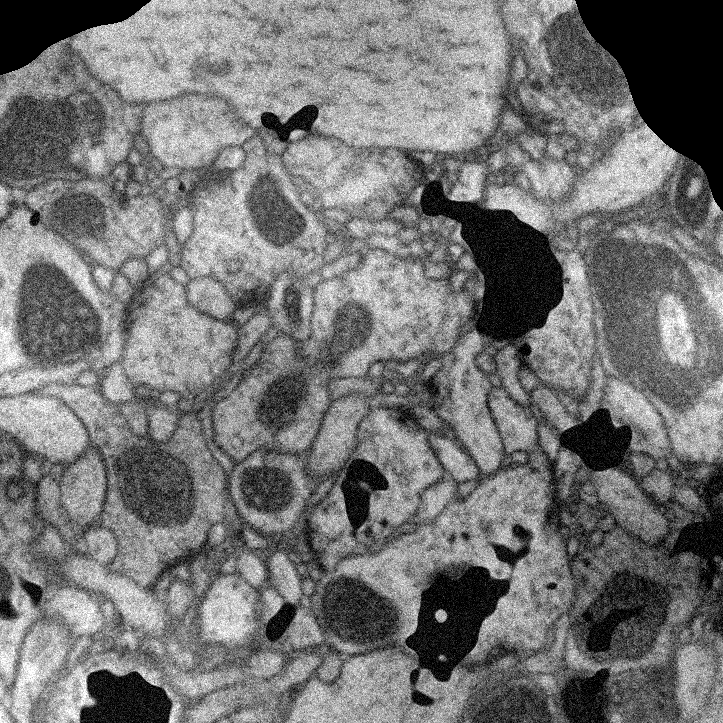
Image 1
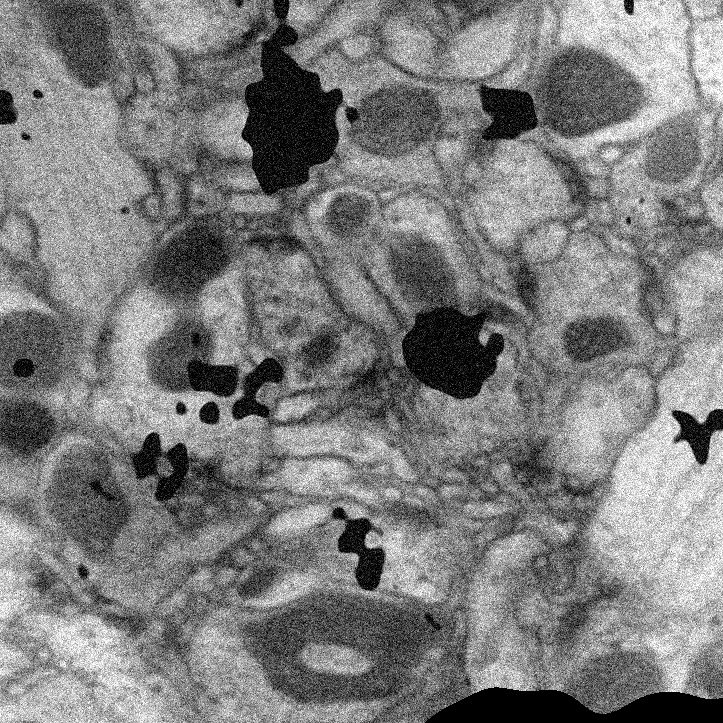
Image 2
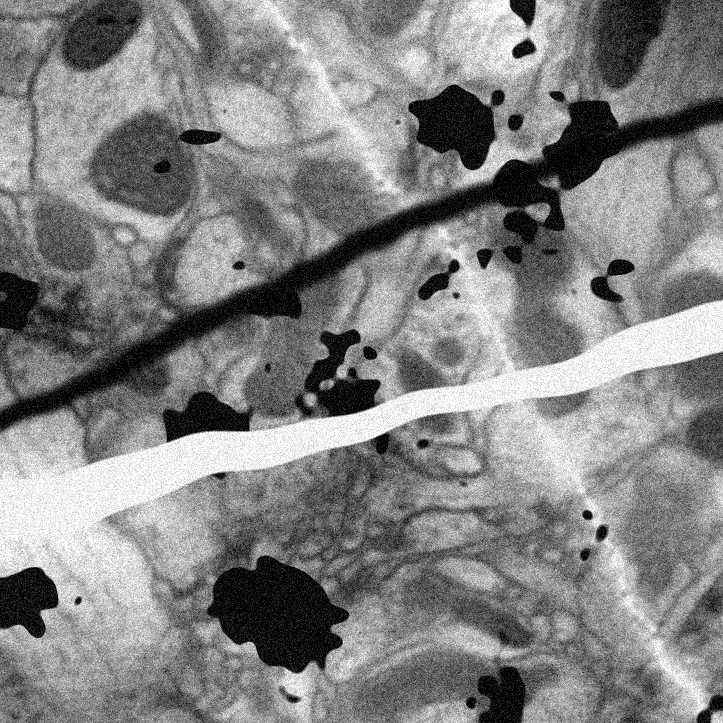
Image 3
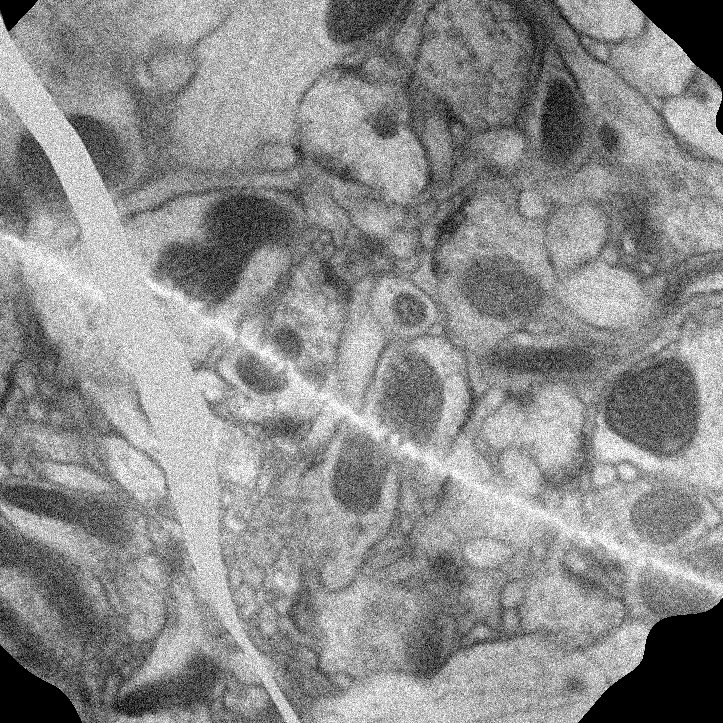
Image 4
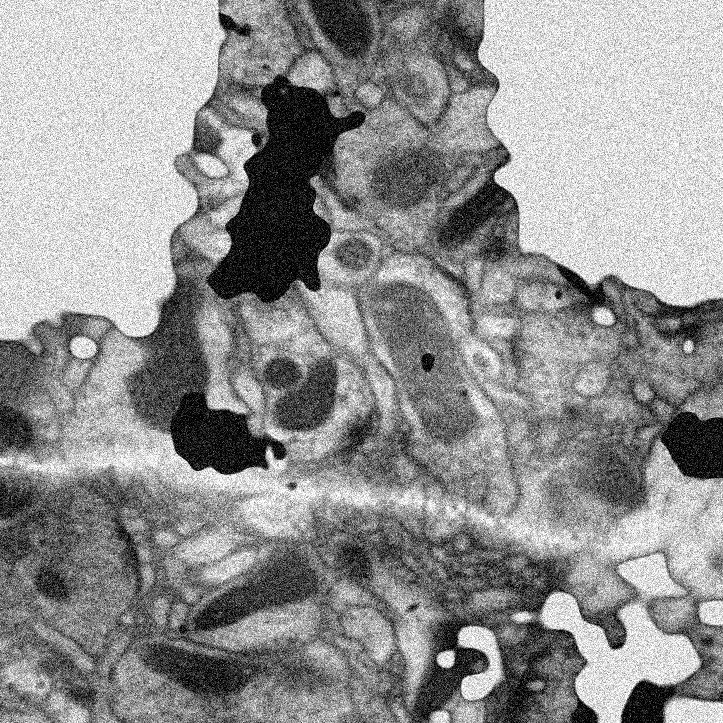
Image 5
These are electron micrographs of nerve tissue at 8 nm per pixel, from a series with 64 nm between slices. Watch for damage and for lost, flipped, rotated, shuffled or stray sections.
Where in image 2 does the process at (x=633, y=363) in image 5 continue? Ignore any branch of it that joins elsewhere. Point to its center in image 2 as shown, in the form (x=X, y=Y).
(x=702, y=288)

